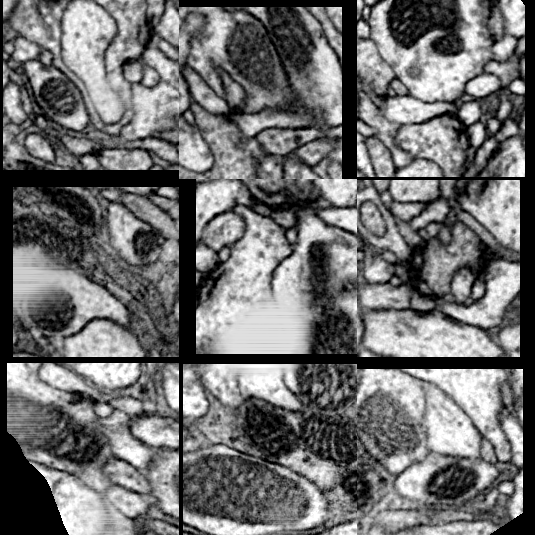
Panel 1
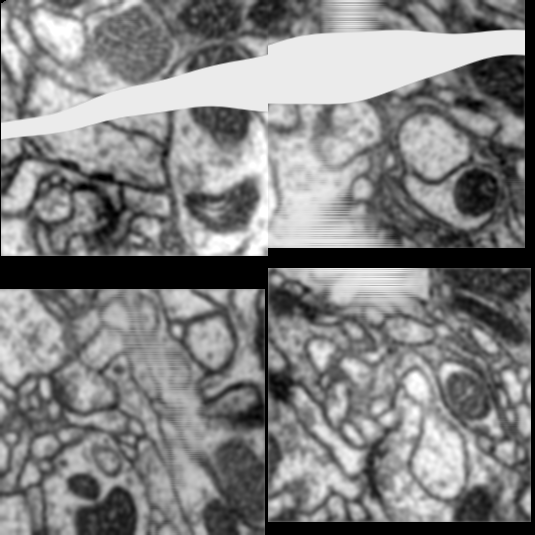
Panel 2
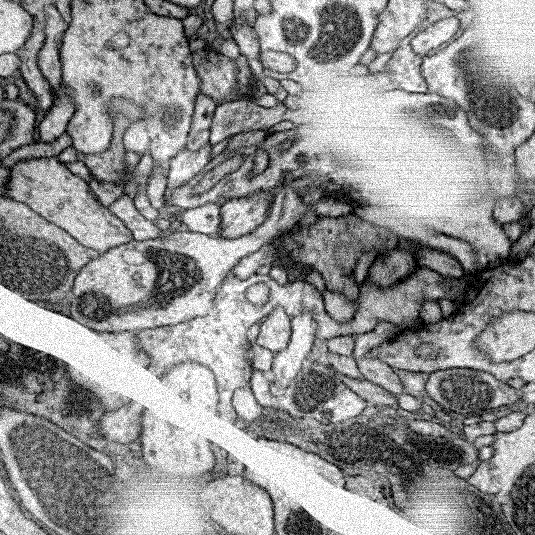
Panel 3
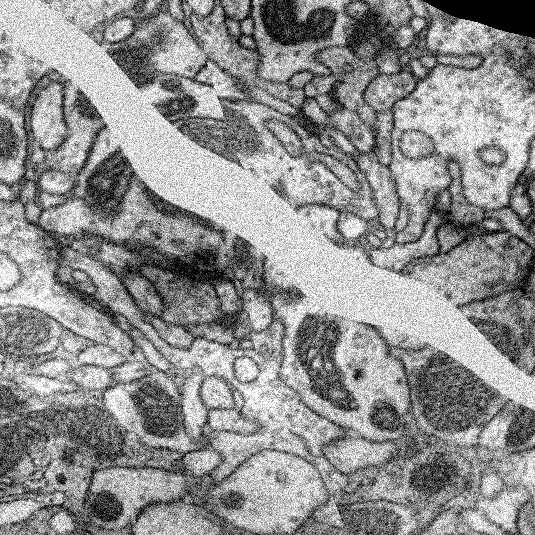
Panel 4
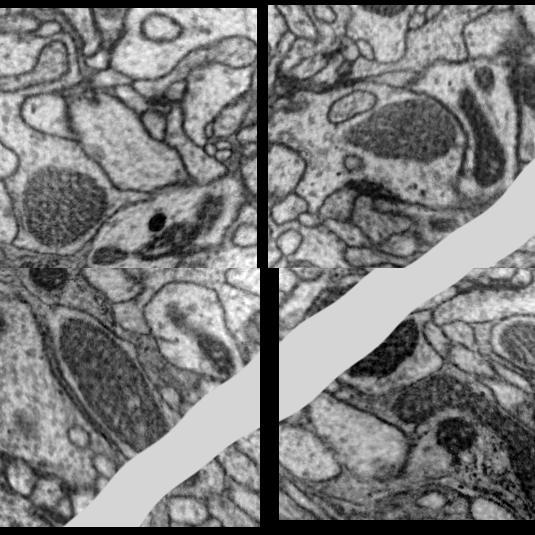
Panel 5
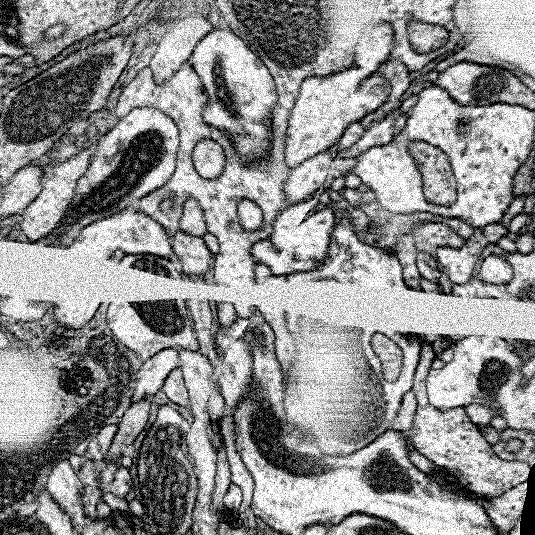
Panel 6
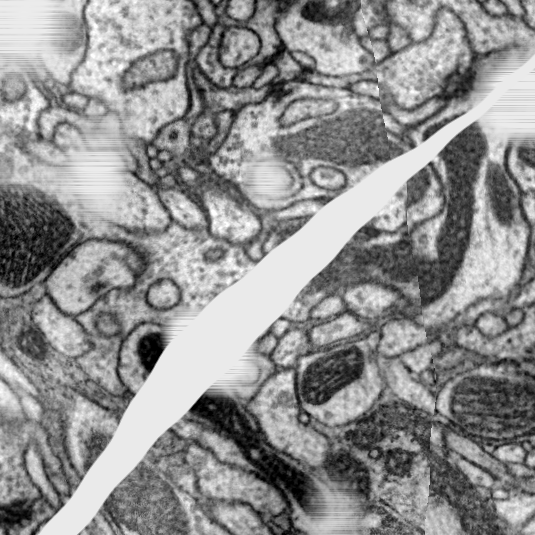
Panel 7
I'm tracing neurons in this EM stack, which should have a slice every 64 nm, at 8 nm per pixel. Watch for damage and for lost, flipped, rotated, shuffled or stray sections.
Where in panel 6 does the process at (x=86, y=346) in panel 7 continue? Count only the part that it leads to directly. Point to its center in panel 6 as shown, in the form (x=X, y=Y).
(x=176, y=46)

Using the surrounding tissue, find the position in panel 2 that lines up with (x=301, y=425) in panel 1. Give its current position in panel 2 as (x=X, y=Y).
(x=242, y=27)

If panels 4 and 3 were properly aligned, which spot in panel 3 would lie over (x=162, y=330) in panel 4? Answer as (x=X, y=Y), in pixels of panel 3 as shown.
(x=350, y=308)

